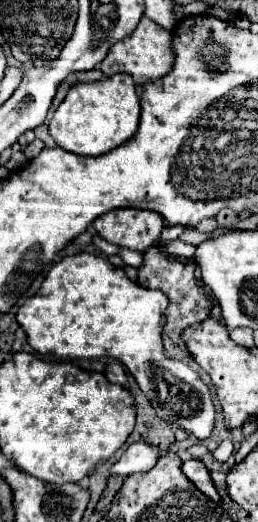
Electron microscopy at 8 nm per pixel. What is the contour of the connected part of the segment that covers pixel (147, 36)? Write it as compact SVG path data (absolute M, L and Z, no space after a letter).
M143 17L139 21L139 27L135 27L135 31L127 37L127 39L121 39L119 43L115 43L111 47L111 51L107 53L107 59L103 59L103 63L99 65L103 75L105 77L111 77L119 71L127 71L135 85L145 85L149 81L155 81L155 79L161 79L165 77L171 67L173 67L173 61L175 61L175 51L173 51L173 33L159 27L157 23L151 23L147 17Z

